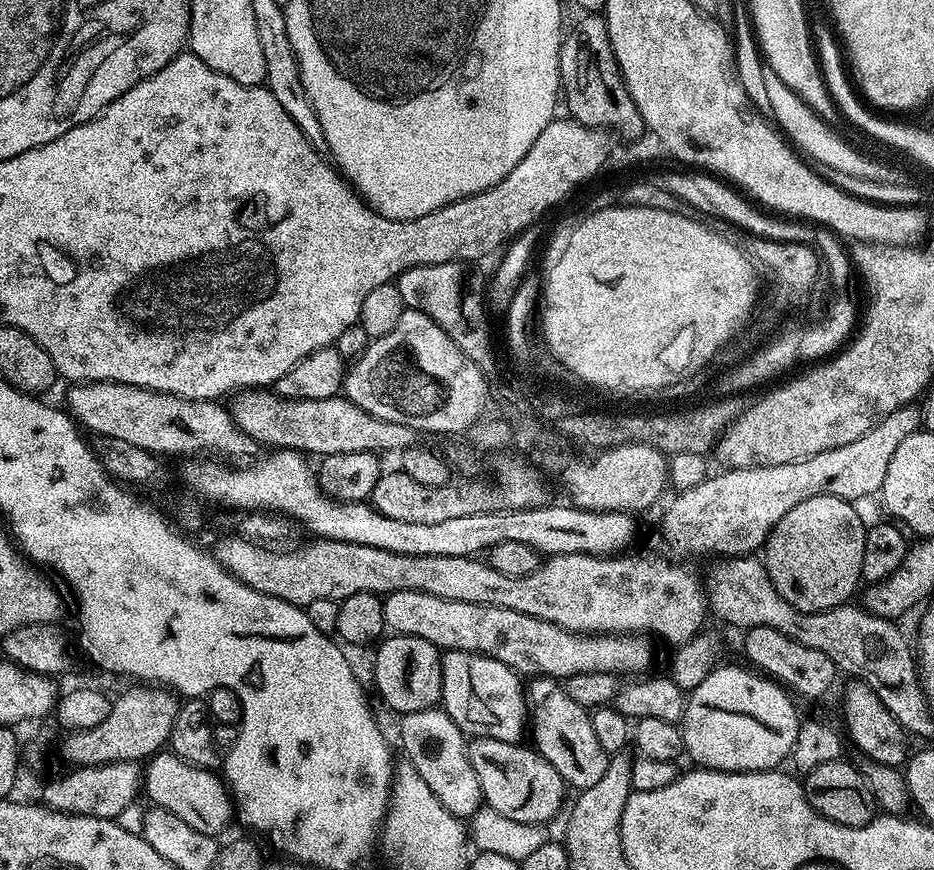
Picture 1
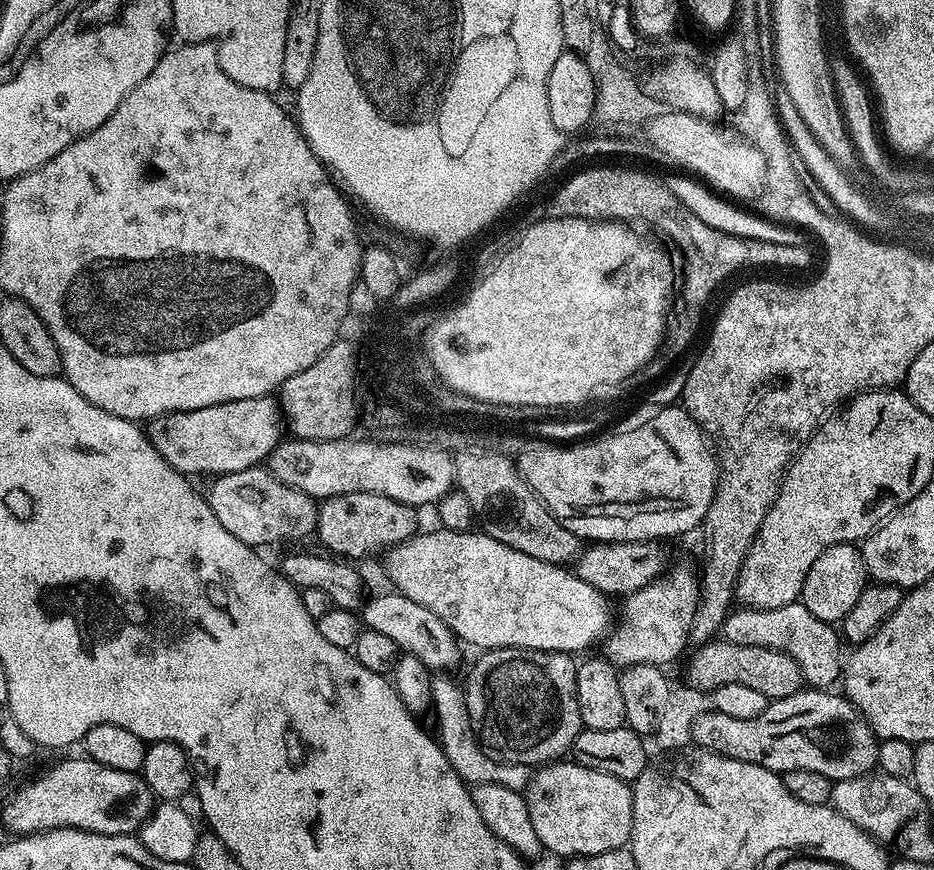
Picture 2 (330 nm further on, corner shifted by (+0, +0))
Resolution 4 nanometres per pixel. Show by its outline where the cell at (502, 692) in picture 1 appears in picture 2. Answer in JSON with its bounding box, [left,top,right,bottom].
[362,591,461,670]

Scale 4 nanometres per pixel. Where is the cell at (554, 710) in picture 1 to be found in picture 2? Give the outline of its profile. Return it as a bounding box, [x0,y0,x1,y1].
[464,648,582,766]

